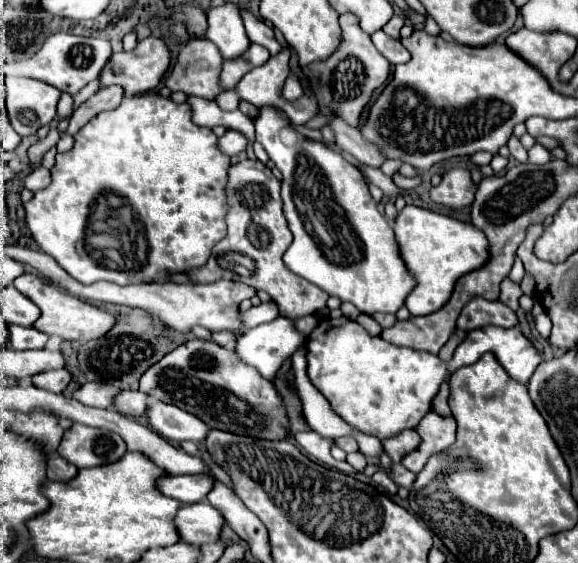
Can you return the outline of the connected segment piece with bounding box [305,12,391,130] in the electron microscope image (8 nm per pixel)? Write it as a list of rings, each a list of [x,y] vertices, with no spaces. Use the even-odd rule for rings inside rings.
[[[351,12],[341,14],[339,24],[343,30],[343,40],[341,40],[339,48],[327,60],[323,60],[323,62],[319,60],[319,62],[313,62],[307,66],[307,74],[315,88],[317,100],[321,104],[321,114],[315,116],[315,120],[309,120],[305,124],[307,128],[317,128],[317,130],[323,128],[327,124],[325,118],[331,114],[347,120],[351,126],[359,126],[363,106],[371,100],[373,90],[379,88],[387,80],[389,70],[391,70],[389,60],[377,52],[369,34],[365,34],[363,28],[359,26],[359,18],[355,14],[351,14]]]

